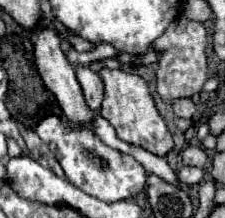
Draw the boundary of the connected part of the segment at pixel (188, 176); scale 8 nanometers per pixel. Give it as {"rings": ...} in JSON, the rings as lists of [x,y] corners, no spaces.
{"rings":[[[181,167],[179,169],[179,181],[185,183],[185,185],[197,185],[201,179],[203,179],[203,169],[197,169],[197,167]]]}

